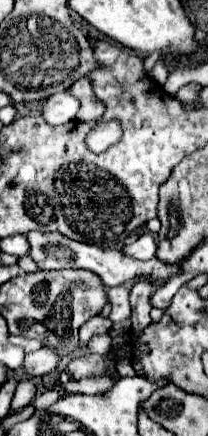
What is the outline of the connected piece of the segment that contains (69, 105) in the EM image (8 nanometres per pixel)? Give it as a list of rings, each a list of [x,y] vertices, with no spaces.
[[[61,92],[61,94],[53,94],[51,98],[47,98],[43,102],[41,116],[47,124],[61,126],[61,124],[67,124],[67,122],[75,120],[77,110],[79,110],[79,102],[71,94]]]

